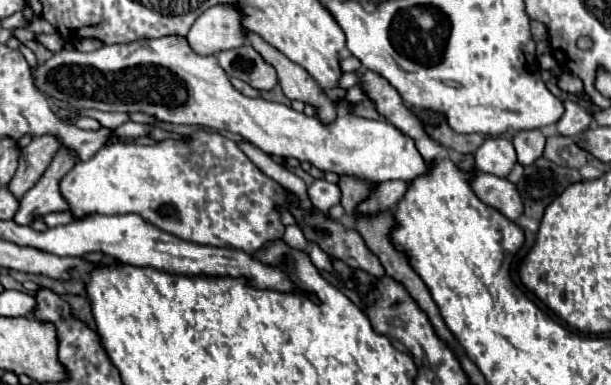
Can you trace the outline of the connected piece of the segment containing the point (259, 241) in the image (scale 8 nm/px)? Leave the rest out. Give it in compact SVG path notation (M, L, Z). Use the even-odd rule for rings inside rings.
M197 130L177 140L169 138L155 142L153 146L119 142L103 146L91 160L77 162L73 166L73 170L61 182L61 194L69 202L75 220L93 214L113 216L133 212L143 220L149 220L149 224L155 228L181 240L205 246L237 248L251 254L265 248L267 242L281 240L285 232L279 212L279 208L287 210L285 188L265 176L233 140L221 136L219 132Z

